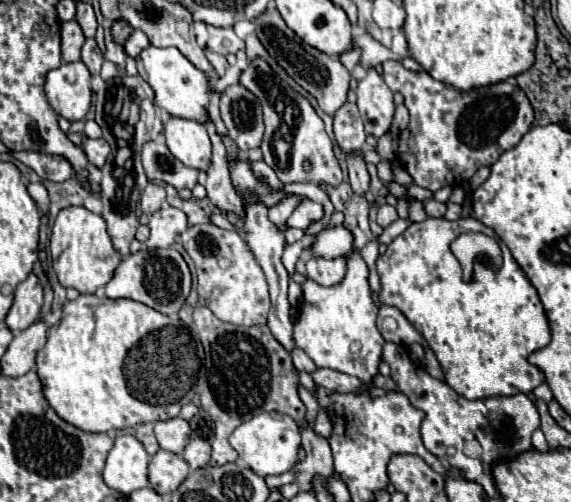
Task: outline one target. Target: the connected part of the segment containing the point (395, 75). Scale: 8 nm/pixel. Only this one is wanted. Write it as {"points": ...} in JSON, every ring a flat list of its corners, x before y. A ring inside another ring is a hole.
{"points":[[385,62,383,80,391,90,399,90,405,96,405,106,411,114,409,128,399,138,397,156,415,180,415,184,421,188,429,188,433,192,443,186,457,186,461,182,467,182,477,172,477,168,491,166,503,152,515,148,533,124,533,108,525,92,509,80,463,92,455,100,443,100,443,88,447,88,443,82,437,82,427,72,411,72,403,68,401,62]]}

